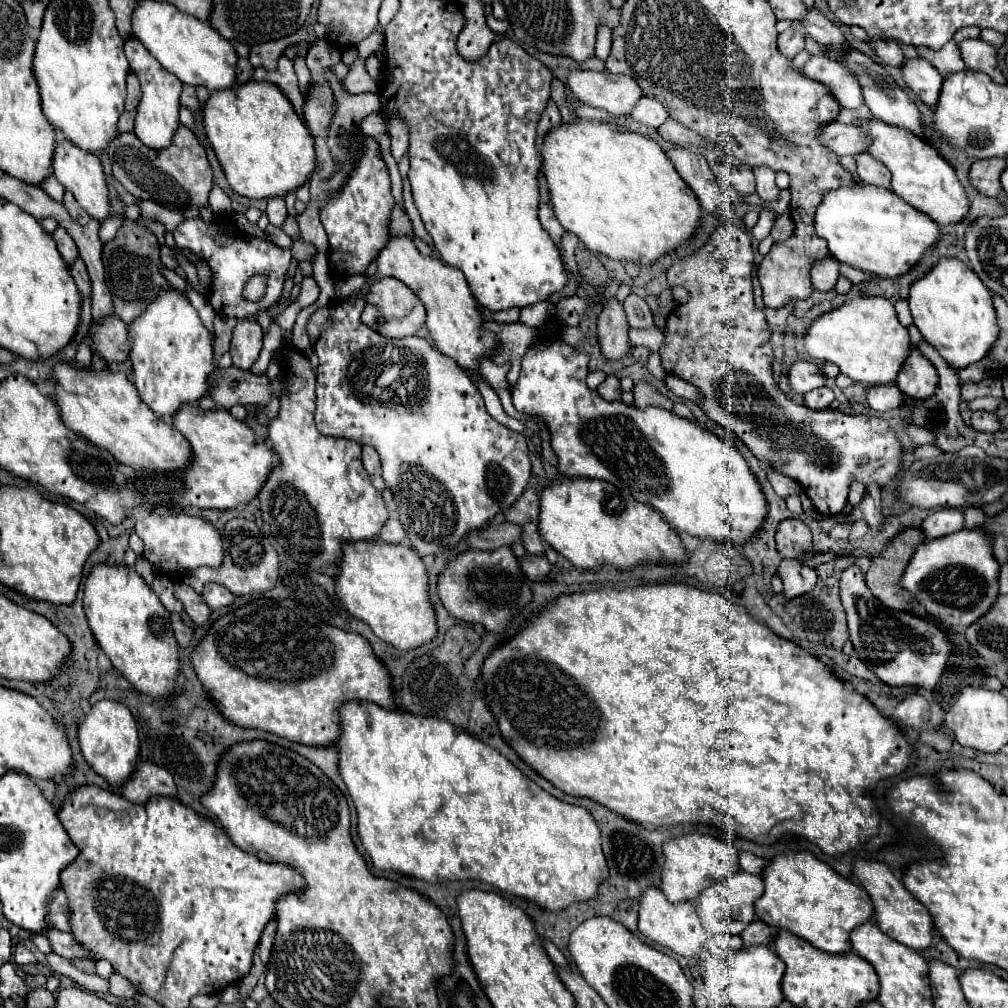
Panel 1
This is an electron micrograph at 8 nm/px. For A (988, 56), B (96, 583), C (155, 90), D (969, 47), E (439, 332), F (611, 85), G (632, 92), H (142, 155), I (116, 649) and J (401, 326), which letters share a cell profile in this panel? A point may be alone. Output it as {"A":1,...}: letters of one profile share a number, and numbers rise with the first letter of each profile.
{"A":1,"B":2,"C":3,"D":1,"E":4,"F":5,"G":5,"H":6,"I":2,"J":7}

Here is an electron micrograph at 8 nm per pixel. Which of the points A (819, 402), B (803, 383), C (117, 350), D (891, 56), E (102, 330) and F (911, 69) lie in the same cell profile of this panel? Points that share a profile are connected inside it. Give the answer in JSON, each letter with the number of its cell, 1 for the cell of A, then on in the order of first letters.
{"A":1,"B":2,"C":3,"D":4,"E":3,"F":5}

